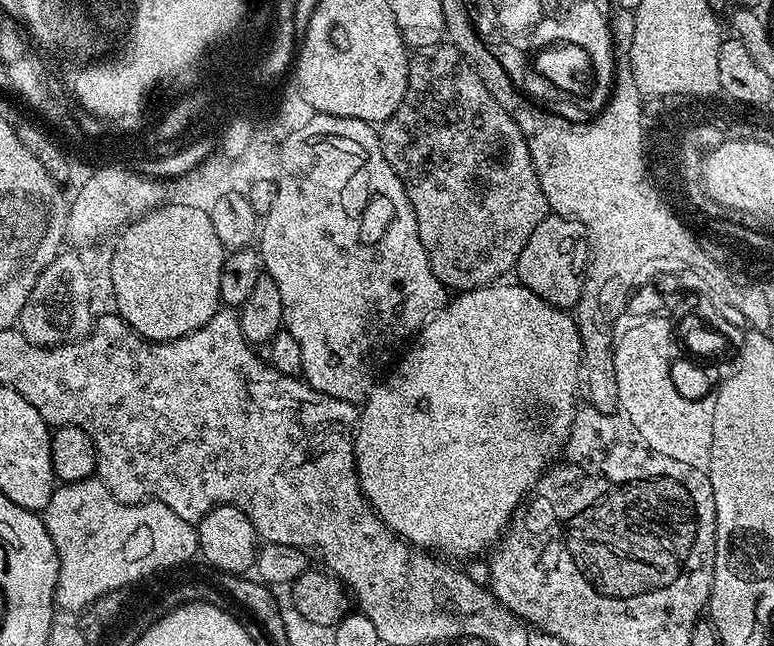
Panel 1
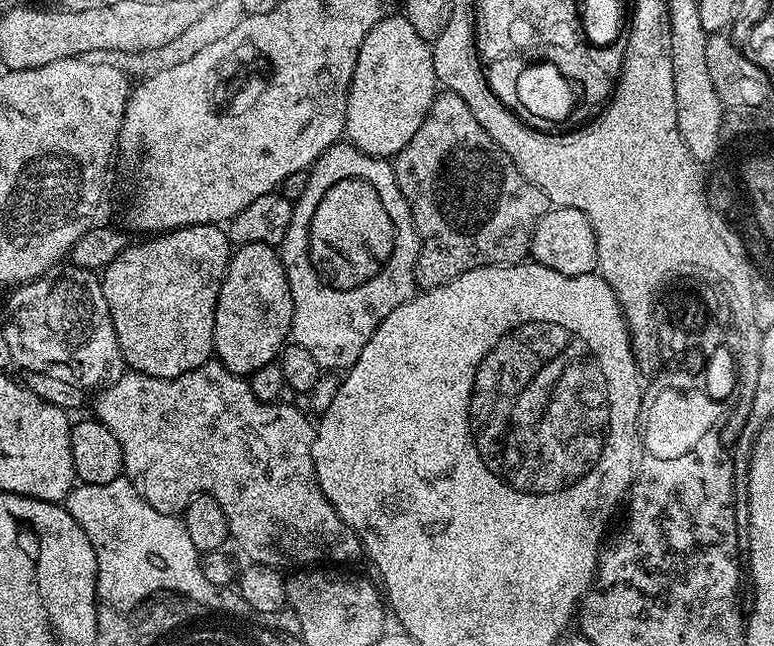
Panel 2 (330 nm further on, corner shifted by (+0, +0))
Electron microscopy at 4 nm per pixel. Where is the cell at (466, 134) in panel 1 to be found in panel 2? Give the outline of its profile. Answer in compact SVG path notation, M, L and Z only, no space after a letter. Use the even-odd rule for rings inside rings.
M447 90L437 95L422 126L418 126L418 134L394 157L392 169L420 235L422 274L416 278L420 290L437 288L475 268L521 263L529 255L536 223L550 207L548 195L520 173L506 150L470 114L470 106Z

